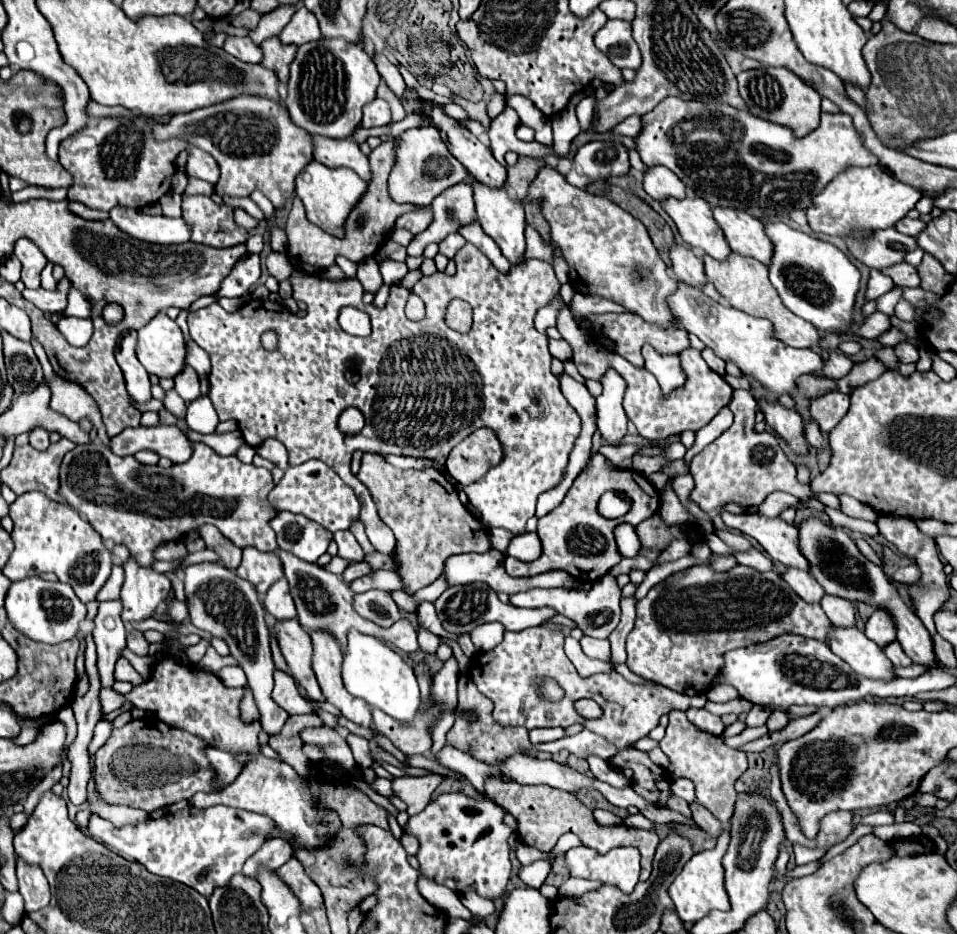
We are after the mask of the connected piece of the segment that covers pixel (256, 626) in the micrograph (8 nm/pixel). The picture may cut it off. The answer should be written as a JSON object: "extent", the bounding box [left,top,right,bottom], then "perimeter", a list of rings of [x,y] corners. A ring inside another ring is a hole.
{"extent":[183,563,289,737],"perimeter":[[[219,563],[189,565],[183,573],[185,573],[185,597],[187,597],[191,623],[195,627],[211,633],[213,637],[223,639],[229,645],[231,655],[239,661],[239,667],[247,675],[247,685],[255,697],[263,731],[267,731],[269,737],[275,735],[277,731],[283,729],[289,715],[271,697],[275,663],[273,663],[271,647],[269,647],[265,609],[259,603],[253,585],[249,581],[239,579],[235,575],[235,571],[229,571]]]}

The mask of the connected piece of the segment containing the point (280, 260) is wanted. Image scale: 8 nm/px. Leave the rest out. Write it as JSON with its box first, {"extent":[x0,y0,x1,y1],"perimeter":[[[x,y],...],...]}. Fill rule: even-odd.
{"extent":[267,251,293,281],"perimeter":[[[271,251],[267,255],[267,269],[269,273],[277,279],[277,281],[283,281],[283,279],[289,279],[291,271],[293,271],[293,265],[289,261],[289,257],[285,255],[285,251]]]}

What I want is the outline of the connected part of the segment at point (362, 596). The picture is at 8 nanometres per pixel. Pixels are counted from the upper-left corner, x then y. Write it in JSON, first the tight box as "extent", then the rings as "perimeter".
{"extent":[355,589,399,627],"perimeter":[[[371,589],[365,593],[357,593],[355,595],[355,611],[361,617],[367,617],[369,621],[383,625],[383,627],[391,627],[399,617],[399,607],[393,601],[389,591],[381,591],[381,589]]]}

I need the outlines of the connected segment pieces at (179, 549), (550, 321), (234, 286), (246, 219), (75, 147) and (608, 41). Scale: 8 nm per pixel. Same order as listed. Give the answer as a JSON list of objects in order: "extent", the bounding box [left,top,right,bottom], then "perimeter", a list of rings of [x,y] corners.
[{"extent":[155,539,189,561],"perimeter":[[[181,539],[169,541],[155,551],[155,559],[161,559],[161,561],[175,561],[175,559],[183,559],[187,555],[189,555],[189,551]]]},{"extent":[535,293,565,333],"perimeter":[[[557,293],[557,295],[553,297],[553,301],[551,301],[549,305],[545,305],[545,307],[537,313],[537,317],[535,317],[535,327],[537,327],[541,333],[545,333],[547,327],[553,327],[553,325],[557,323],[557,313],[559,313],[563,307],[565,307],[563,297]]]},{"extent":[219,254,261,297],"perimeter":[[[247,254],[233,267],[233,273],[221,283],[219,297],[241,297],[245,295],[261,275],[261,261],[259,254]]]},{"extent":[233,209,257,229],"perimeter":[[[233,209],[233,211],[235,211],[235,213],[233,213],[233,219],[235,219],[237,225],[241,225],[241,227],[245,227],[245,229],[251,229],[251,227],[257,225],[257,219],[253,219],[245,209]]]},{"extent":[59,119,187,211],"perimeter":[[[101,119],[97,125],[85,127],[79,133],[67,137],[59,145],[59,163],[73,175],[73,185],[69,187],[69,201],[81,201],[91,209],[111,211],[117,205],[143,209],[145,205],[157,203],[163,193],[171,191],[169,177],[175,173],[175,157],[187,147],[181,139],[155,141],[149,127],[143,121],[125,121],[125,119]]]},{"extent":[595,21,641,69],"perimeter":[[[607,21],[605,27],[595,35],[595,45],[619,69],[639,69],[641,65],[641,53],[637,49],[637,43],[633,41],[629,21]]]}]

